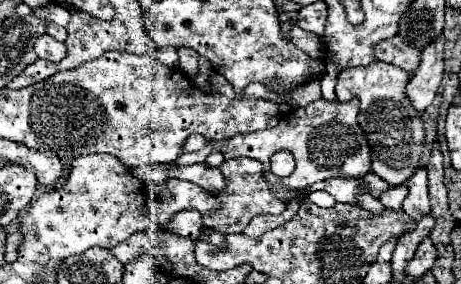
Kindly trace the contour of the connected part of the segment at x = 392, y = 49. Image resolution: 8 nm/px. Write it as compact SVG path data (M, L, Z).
M392 37L386 41L380 41L374 47L374 57L380 61L388 61L404 69L406 73L414 73L414 69L420 63L420 51L416 51L406 39Z

